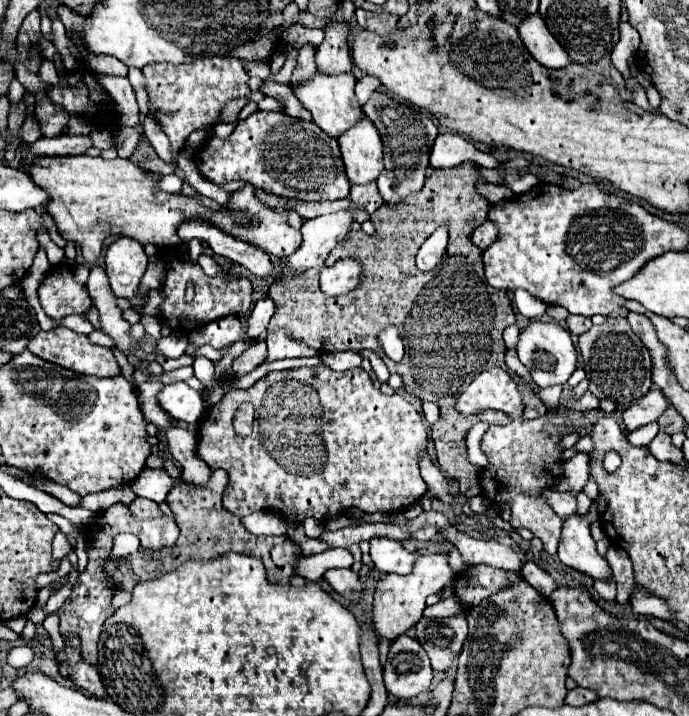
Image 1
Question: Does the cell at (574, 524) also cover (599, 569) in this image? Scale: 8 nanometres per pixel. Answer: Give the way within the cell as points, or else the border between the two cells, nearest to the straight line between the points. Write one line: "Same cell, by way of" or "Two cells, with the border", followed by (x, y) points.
Same cell, by way of (587, 547)

